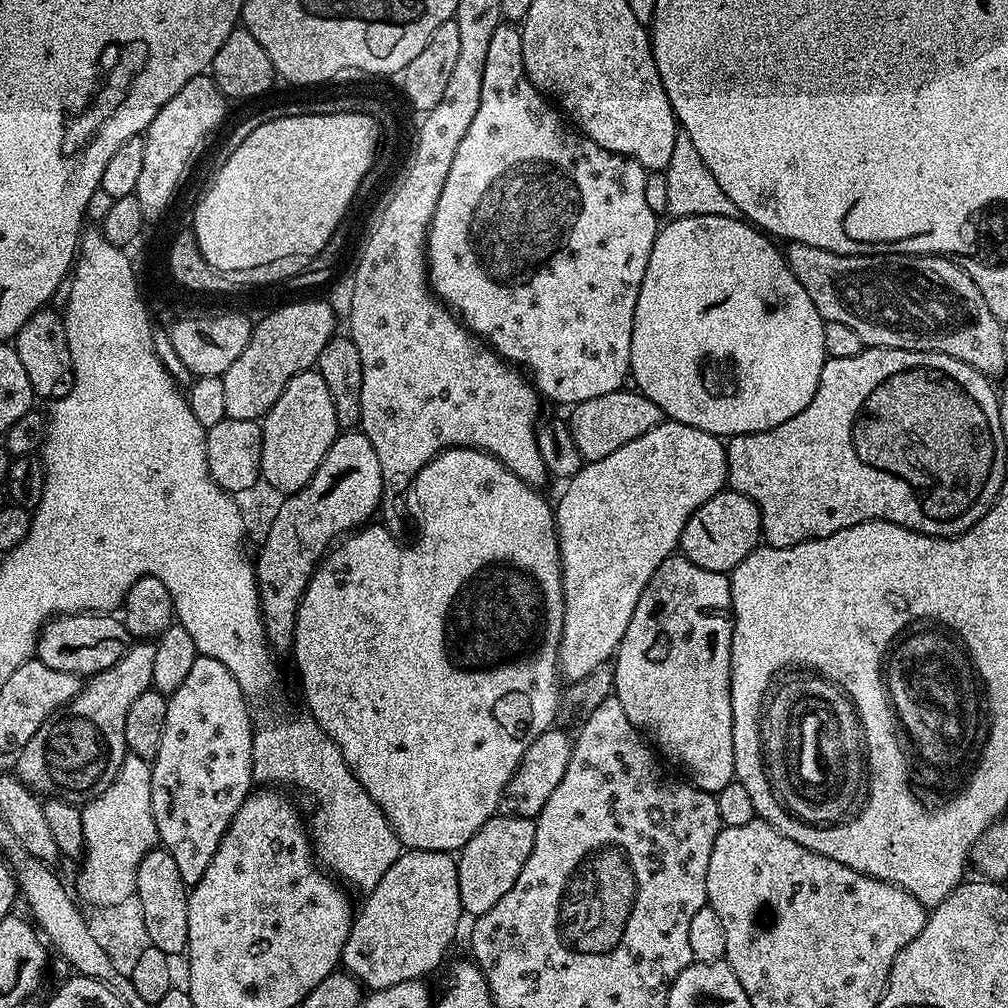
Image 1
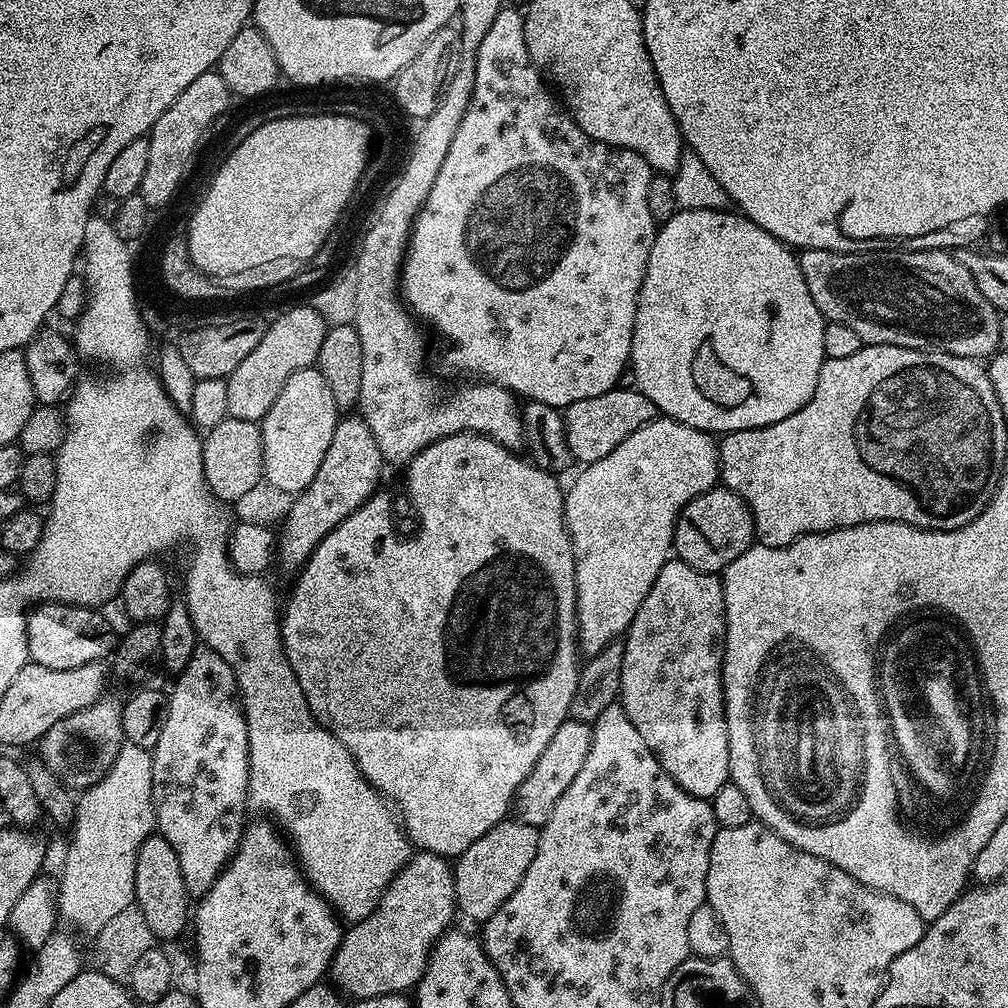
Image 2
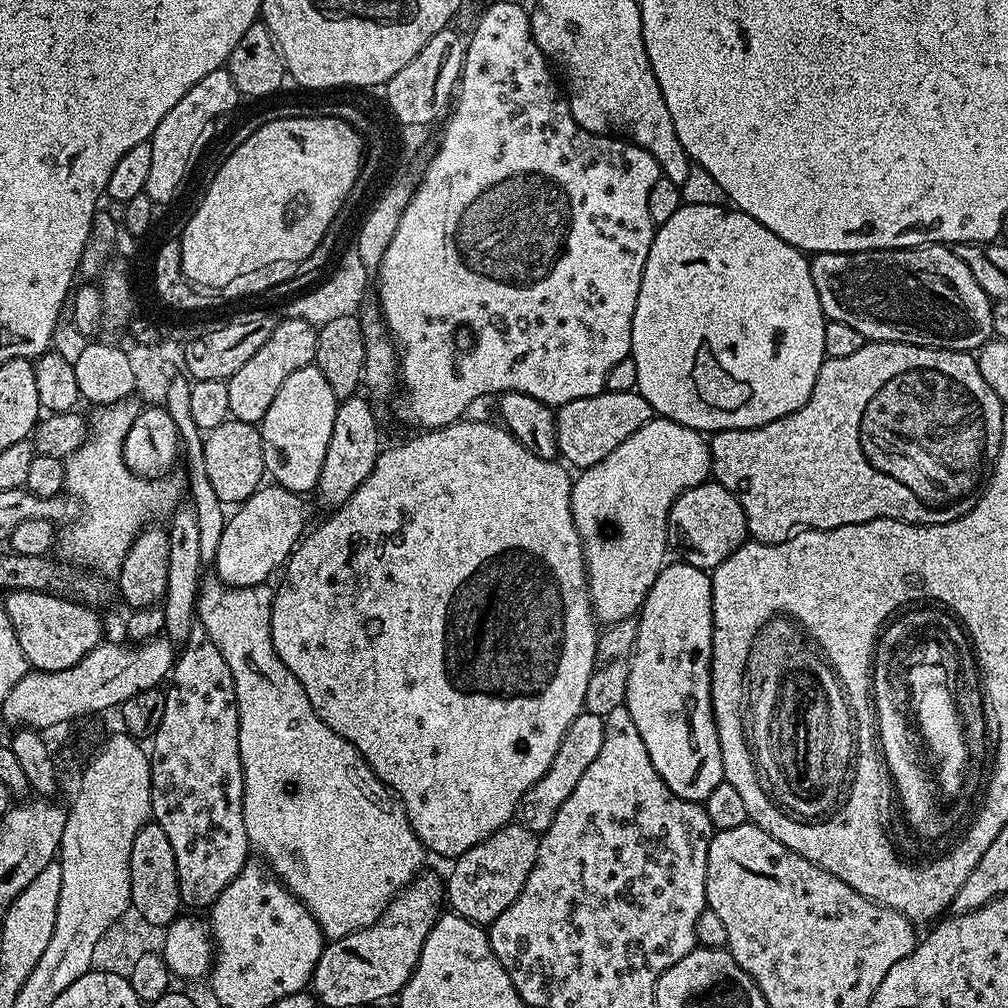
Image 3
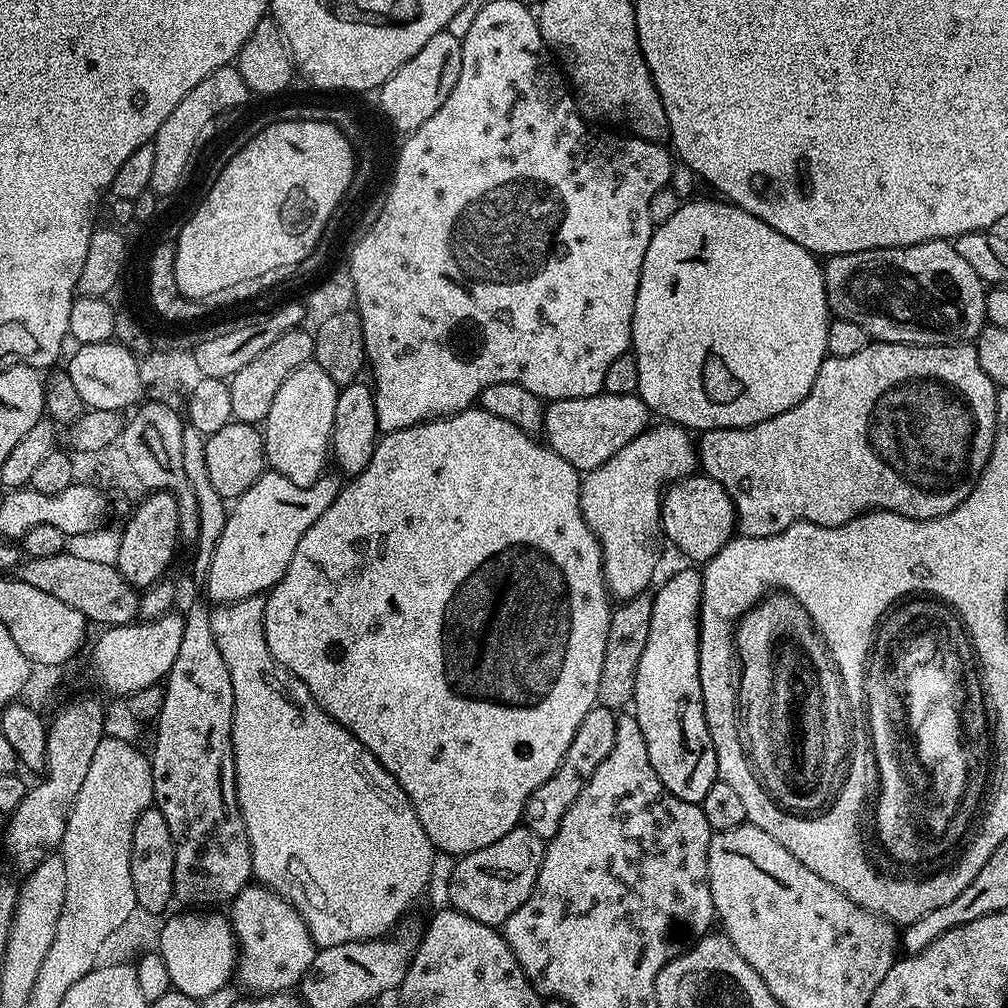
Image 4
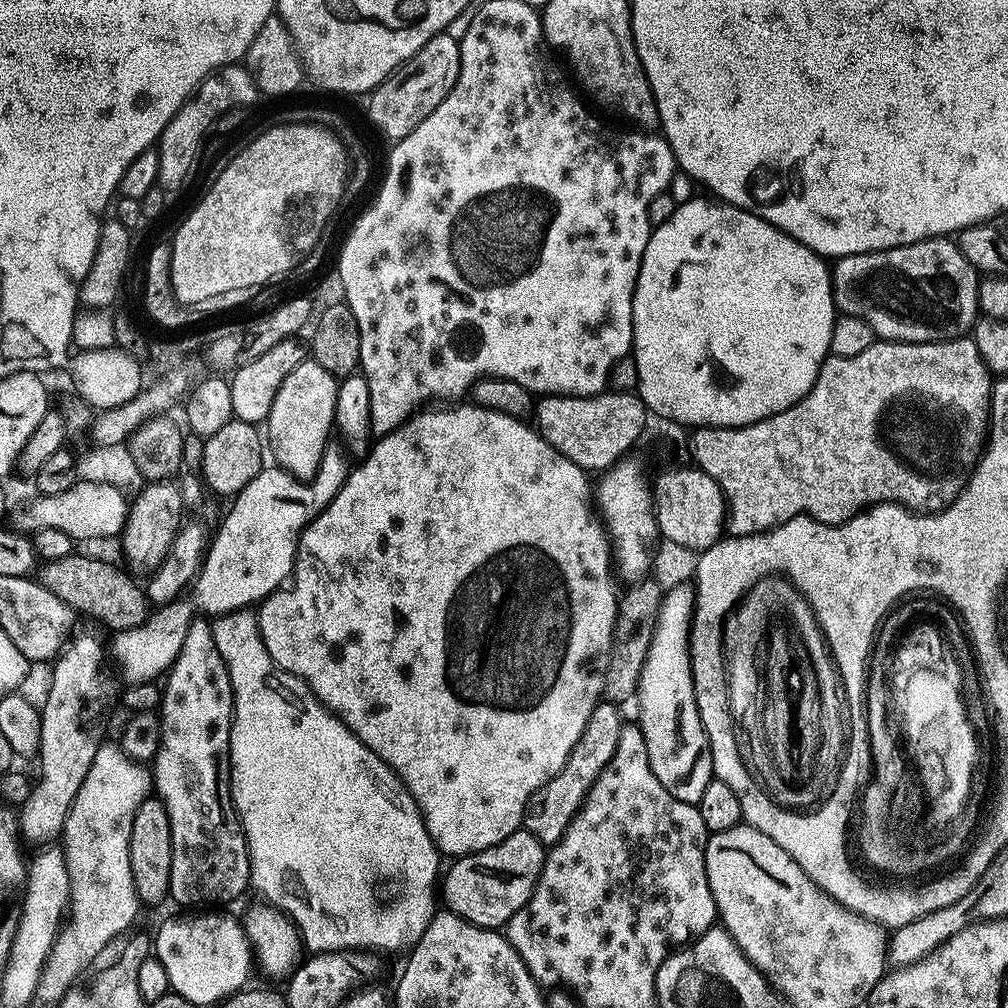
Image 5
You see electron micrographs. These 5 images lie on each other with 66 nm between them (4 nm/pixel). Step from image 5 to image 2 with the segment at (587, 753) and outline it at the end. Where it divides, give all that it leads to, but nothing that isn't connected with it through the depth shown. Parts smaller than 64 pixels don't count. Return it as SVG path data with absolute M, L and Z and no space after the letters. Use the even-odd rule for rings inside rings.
M569 718L562 726L558 726L558 730L554 730L554 738L546 742L546 750L542 750L542 758L534 762L534 770L530 770L522 786L518 786L516 796L512 800L511 815L538 830L543 828L546 818L550 818L550 810L554 810L554 802L558 802L558 798L566 794L566 786L574 782L575 775L582 768L591 741L592 724L583 724L581 720Z

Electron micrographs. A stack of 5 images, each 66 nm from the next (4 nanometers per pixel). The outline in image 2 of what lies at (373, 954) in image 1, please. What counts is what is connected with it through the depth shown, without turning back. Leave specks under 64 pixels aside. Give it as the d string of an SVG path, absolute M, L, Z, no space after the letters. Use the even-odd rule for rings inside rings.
M417 851L409 859L408 865L388 883L388 889L380 896L373 912L365 920L355 921L349 927L352 929L349 932L347 929L341 935L340 945L330 969L331 983L345 993L348 991L353 1001L389 996L395 992L404 994L415 989L426 970L432 947L453 927L452 915L455 917L457 912L453 865L445 857L435 856L433 852Z

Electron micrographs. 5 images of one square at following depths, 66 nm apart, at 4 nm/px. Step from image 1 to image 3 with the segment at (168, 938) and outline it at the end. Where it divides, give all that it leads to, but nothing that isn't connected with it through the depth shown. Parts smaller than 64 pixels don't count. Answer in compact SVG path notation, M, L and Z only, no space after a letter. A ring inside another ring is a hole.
M149 822L138 830L134 838L134 846L130 846L130 898L131 907L136 908L153 927L165 929L177 916L181 915L180 891L178 890L178 866L174 862L174 849L170 847L170 838L166 838L166 830L155 822Z

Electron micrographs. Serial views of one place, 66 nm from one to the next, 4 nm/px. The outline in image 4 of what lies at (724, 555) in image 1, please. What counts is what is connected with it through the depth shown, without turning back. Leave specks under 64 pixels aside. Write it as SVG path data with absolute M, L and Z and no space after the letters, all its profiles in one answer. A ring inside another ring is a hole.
M703 474L683 476L668 485L660 501L660 526L663 535L680 552L692 560L707 562L733 539L736 527L736 507L726 490L714 478Z

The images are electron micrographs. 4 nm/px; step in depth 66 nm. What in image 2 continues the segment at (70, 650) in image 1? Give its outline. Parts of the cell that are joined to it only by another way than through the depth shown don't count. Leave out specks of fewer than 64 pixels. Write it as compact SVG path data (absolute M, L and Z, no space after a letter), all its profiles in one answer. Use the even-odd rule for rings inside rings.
M41 602L35 605L28 613L26 626L29 661L38 666L50 666L50 670L70 670L74 666L103 661L103 656L113 651L118 636L112 633L102 613L95 608L80 608L76 604Z

